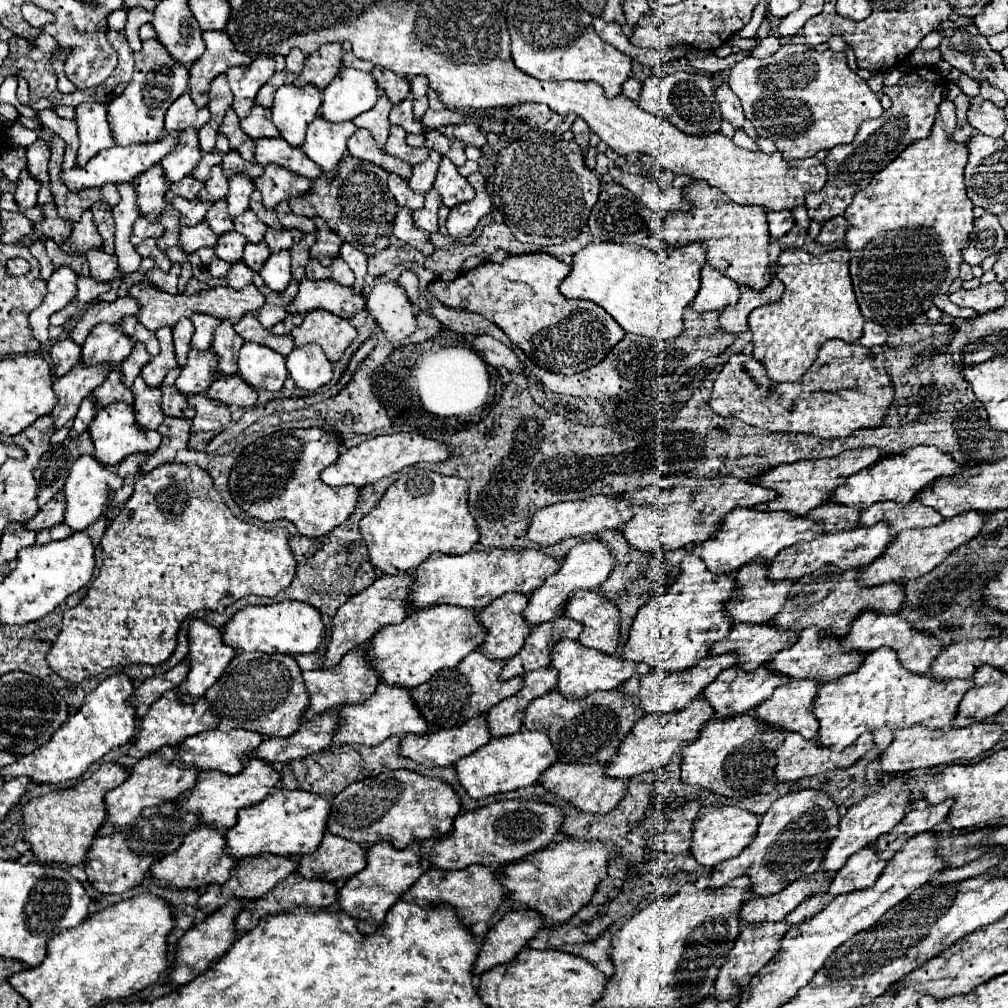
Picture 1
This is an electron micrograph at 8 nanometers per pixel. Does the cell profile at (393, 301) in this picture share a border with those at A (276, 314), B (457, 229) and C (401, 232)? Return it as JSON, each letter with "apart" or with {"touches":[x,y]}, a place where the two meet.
{"A":"apart","B":"apart","C":"apart"}

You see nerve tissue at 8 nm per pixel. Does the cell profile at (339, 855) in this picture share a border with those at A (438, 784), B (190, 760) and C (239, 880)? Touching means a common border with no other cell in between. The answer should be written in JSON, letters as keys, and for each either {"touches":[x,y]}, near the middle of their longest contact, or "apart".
{"A":{"touches":[346,838]},"B":"apart","C":{"touches":[298,863]}}

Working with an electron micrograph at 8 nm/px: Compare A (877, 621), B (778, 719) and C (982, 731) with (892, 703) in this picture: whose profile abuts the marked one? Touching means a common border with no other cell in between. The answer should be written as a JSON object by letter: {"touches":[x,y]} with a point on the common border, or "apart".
{"A":{"touches":[897,658]},"B":{"touches":[813,711]},"C":{"touches":[925,726]}}

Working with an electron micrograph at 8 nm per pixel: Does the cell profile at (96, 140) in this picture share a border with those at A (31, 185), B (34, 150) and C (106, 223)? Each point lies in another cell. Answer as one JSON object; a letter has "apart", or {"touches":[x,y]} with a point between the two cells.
{"A":"apart","B":"apart","C":"apart"}

